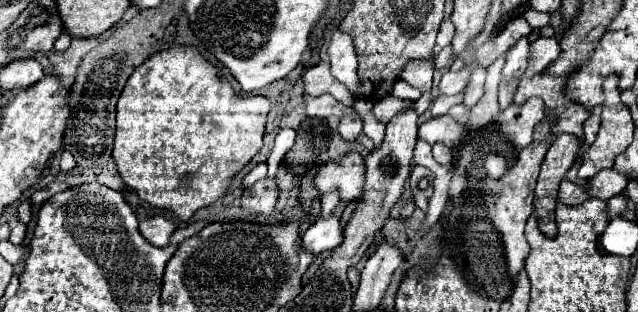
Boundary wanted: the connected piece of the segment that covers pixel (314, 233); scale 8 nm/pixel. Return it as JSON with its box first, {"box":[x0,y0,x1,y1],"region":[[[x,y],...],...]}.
{"box":[301,216,343,256],"region":[[[329,216],[329,220],[319,218],[315,224],[309,226],[309,230],[303,234],[301,250],[319,256],[325,250],[333,250],[343,240],[343,230],[337,216]]]}

